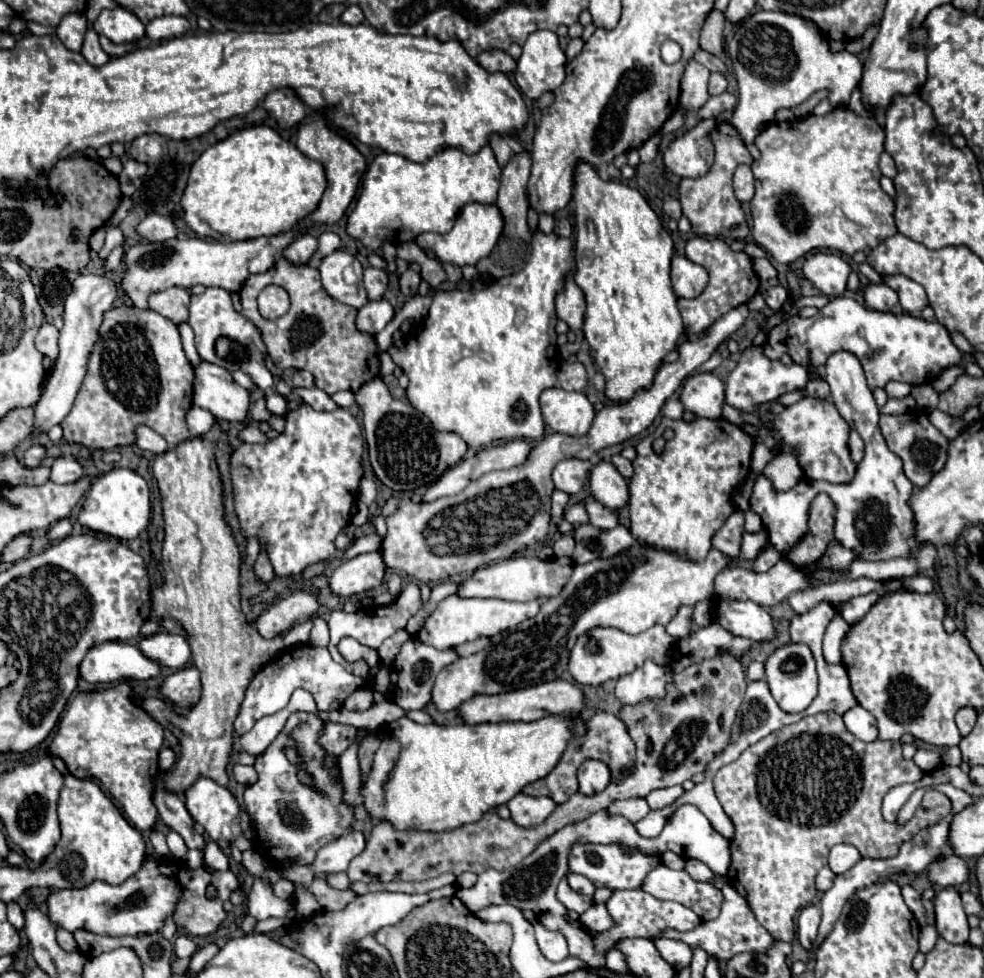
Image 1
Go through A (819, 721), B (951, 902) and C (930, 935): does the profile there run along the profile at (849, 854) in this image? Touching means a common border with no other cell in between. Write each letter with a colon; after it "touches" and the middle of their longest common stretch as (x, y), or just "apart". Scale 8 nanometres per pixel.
A: touches (848, 844)
B: apart
C: apart

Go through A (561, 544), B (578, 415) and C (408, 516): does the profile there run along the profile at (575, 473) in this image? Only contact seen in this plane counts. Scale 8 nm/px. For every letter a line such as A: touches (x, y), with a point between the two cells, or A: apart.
A: apart
B: apart
C: touches (571, 457)

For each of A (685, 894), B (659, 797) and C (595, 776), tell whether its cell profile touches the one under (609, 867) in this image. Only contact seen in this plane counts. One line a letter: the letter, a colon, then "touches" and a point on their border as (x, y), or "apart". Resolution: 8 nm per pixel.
A: touches (649, 874)
B: apart
C: apart

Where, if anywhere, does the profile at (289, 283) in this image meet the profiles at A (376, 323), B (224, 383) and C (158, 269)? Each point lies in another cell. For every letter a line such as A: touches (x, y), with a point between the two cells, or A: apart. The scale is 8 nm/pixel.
A: touches (359, 328)
B: apart
C: touches (258, 273)

